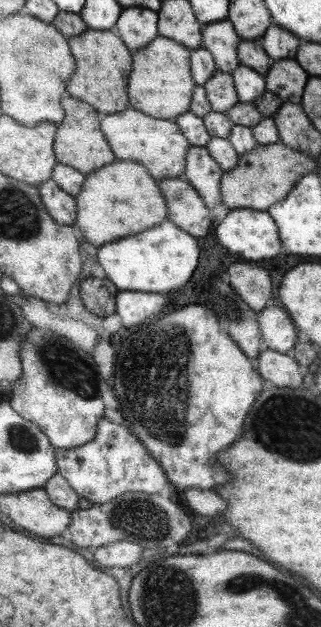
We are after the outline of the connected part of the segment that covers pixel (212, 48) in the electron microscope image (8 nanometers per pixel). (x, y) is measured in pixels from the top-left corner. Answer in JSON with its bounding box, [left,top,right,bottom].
[201,21,240,73]

